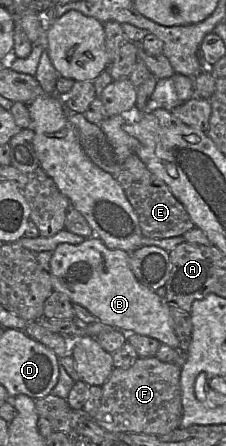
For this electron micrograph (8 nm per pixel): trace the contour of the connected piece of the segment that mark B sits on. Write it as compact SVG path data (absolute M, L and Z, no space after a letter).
M86 238L78 245L59 244L52 253L49 271L53 289L65 294L72 303L86 308L100 322L125 333L157 339L179 348L170 307L155 291L141 284L129 266L129 253L107 247L99 238Z

